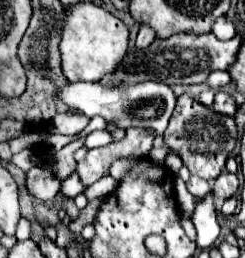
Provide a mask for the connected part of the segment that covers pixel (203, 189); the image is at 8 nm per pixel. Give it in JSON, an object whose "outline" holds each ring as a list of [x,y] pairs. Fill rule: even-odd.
{"outline":[[[192,176],[190,180],[188,180],[188,190],[190,190],[190,194],[192,196],[196,196],[196,198],[200,198],[202,194],[208,194],[210,192],[210,184],[206,182],[206,180],[202,180],[202,178],[198,178],[198,176]]]}

